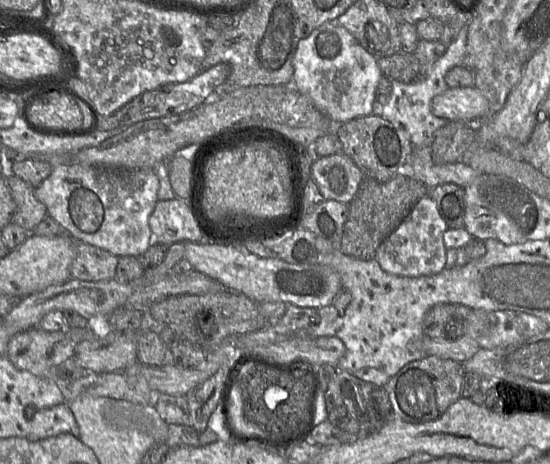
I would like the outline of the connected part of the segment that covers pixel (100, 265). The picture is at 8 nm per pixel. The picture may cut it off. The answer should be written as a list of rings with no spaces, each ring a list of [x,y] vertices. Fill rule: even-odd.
[[[76,242],[76,257],[70,267],[71,278],[82,282],[114,279],[118,260],[101,248]]]

